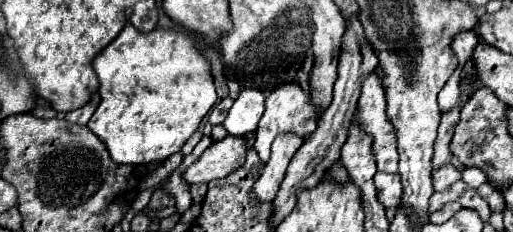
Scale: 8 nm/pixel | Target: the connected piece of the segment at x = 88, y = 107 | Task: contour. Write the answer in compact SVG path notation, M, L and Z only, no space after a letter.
M94 94L88 104L84 104L82 108L78 108L78 110L74 110L74 112L68 112L68 114L66 114L66 120L84 126L84 124L88 124L88 120L92 118L92 114L94 114L94 110L96 110L98 104L100 104L100 96Z

